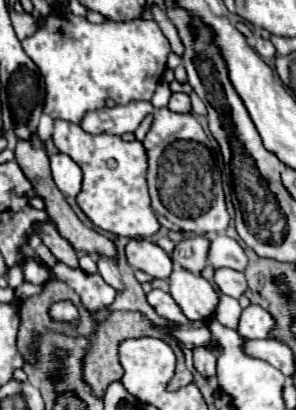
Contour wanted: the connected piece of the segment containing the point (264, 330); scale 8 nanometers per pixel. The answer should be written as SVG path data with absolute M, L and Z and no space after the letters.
M249 305L247 309L243 309L237 331L245 339L267 339L271 337L275 325L277 321L273 319L273 315L269 315L269 311L265 311L261 305Z

